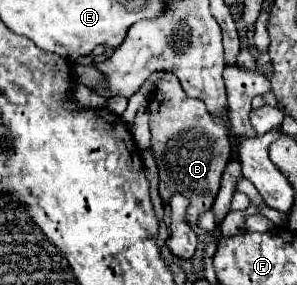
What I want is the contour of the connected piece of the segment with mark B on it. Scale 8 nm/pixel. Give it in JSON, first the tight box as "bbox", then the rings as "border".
{"bbox":[150,74,230,226],"border":[[[164,74],[156,84],[156,94],[150,100],[150,132],[152,150],[160,172],[160,196],[168,202],[170,194],[180,192],[190,198],[188,224],[198,226],[198,216],[212,208],[222,172],[230,160],[230,140],[226,124],[212,118],[202,100],[192,100],[180,86],[178,78]]]}

